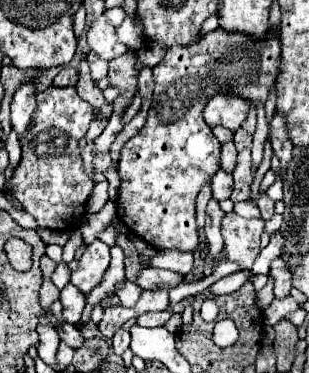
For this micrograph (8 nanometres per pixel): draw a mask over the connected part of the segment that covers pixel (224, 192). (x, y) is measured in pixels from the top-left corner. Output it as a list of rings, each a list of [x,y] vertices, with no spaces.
[[[218,170],[212,178],[212,198],[214,200],[226,200],[230,198],[230,192],[232,192],[232,174],[224,172],[224,170]]]

